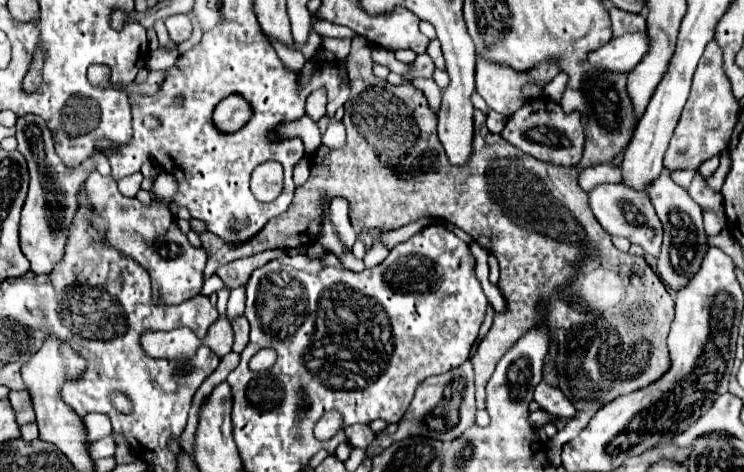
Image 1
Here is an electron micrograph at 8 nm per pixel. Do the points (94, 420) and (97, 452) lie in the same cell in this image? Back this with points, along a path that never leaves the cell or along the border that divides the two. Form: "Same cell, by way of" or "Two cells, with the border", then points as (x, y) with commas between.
Two cells, with the border (91, 443), (95, 442), (96, 440), (99, 440), (100, 438), (105, 438), (106, 436), (113, 435)

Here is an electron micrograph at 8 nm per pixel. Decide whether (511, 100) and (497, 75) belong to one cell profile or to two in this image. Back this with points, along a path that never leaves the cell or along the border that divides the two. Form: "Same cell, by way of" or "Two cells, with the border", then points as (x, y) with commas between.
Same cell, by way of (504, 88)

